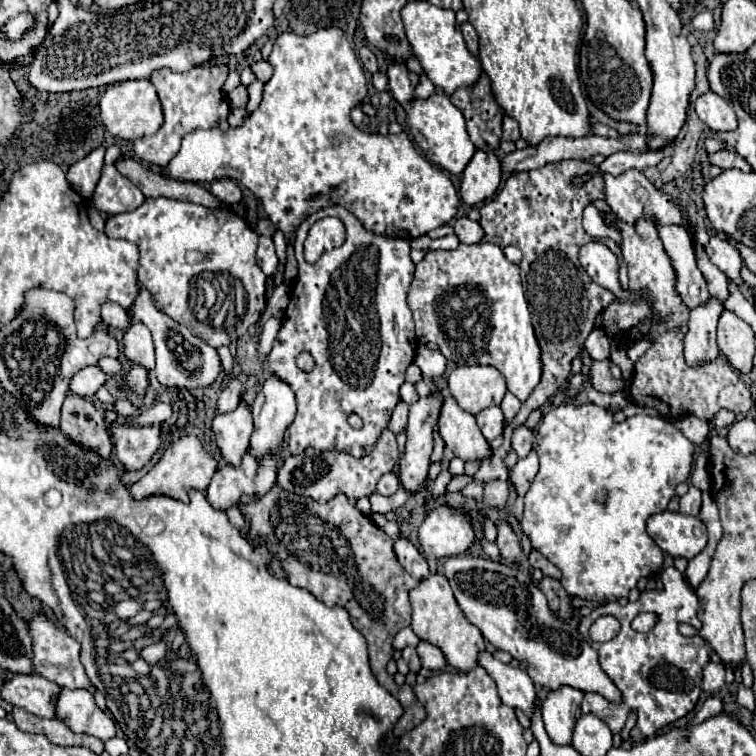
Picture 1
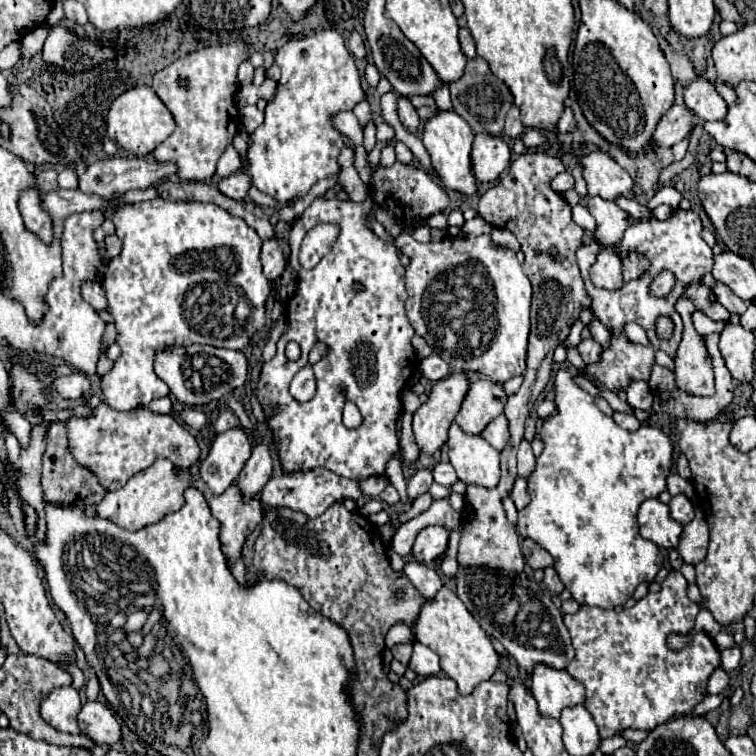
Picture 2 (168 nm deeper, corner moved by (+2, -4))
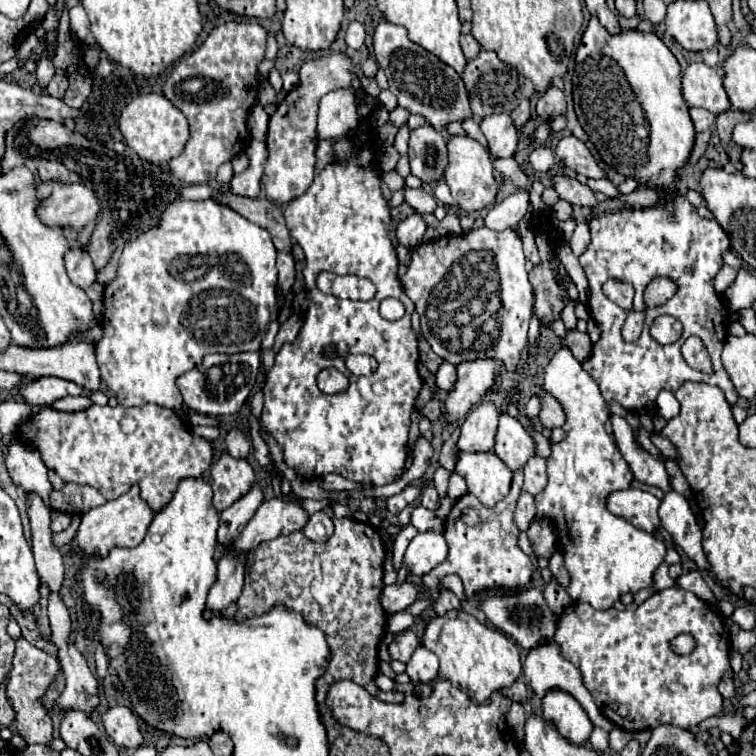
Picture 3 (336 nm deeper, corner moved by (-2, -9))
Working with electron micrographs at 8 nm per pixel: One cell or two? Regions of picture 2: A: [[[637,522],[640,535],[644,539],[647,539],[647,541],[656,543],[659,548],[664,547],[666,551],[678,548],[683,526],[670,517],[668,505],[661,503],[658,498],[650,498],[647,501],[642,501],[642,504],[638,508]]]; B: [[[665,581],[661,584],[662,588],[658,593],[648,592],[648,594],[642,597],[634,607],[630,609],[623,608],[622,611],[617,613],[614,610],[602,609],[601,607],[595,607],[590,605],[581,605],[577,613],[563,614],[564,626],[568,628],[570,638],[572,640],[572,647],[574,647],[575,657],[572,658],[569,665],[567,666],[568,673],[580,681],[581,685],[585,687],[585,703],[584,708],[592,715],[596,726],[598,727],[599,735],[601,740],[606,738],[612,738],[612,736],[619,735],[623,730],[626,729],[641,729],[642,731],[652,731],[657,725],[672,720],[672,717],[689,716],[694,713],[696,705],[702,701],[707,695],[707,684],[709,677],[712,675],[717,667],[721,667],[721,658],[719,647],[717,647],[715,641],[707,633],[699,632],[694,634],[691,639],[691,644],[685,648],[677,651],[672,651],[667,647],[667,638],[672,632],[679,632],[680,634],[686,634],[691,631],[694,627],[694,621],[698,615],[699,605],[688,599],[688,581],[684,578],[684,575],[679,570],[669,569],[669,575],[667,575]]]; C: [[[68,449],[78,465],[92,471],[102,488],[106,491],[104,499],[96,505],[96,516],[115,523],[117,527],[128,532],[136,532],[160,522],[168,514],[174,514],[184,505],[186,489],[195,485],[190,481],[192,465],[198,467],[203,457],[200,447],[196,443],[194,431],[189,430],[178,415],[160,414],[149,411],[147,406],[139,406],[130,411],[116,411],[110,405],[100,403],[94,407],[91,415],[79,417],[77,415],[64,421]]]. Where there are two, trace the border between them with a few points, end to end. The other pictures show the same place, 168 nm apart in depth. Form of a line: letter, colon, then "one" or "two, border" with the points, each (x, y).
A: one
B: one
C: two, border (191, 471), (177, 467), (167, 458), (158, 458), (136, 472), (119, 488), (106, 492)

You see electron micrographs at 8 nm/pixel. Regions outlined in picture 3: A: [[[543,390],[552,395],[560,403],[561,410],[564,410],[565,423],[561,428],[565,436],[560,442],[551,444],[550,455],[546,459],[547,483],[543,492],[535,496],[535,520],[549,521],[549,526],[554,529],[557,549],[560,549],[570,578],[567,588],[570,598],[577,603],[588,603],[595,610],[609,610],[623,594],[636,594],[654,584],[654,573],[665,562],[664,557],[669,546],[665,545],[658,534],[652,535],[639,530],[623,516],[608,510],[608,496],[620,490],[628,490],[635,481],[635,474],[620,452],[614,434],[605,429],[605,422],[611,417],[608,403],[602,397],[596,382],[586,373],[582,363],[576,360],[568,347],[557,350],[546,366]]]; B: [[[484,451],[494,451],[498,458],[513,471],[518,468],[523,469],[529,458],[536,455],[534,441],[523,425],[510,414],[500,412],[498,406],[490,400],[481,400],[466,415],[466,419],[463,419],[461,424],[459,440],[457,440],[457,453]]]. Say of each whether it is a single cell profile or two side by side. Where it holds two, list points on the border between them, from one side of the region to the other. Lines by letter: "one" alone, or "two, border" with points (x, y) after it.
A: one
B: two, border (503, 413), (498, 419), (492, 446), (493, 450)

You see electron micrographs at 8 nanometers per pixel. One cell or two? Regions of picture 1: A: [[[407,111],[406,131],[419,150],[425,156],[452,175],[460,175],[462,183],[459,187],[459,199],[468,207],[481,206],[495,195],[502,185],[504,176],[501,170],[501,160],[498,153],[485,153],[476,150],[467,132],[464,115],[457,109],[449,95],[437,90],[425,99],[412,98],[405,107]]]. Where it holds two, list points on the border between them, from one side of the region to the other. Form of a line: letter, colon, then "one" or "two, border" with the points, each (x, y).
A: two, border (477, 150), (465, 165), (461, 175)

